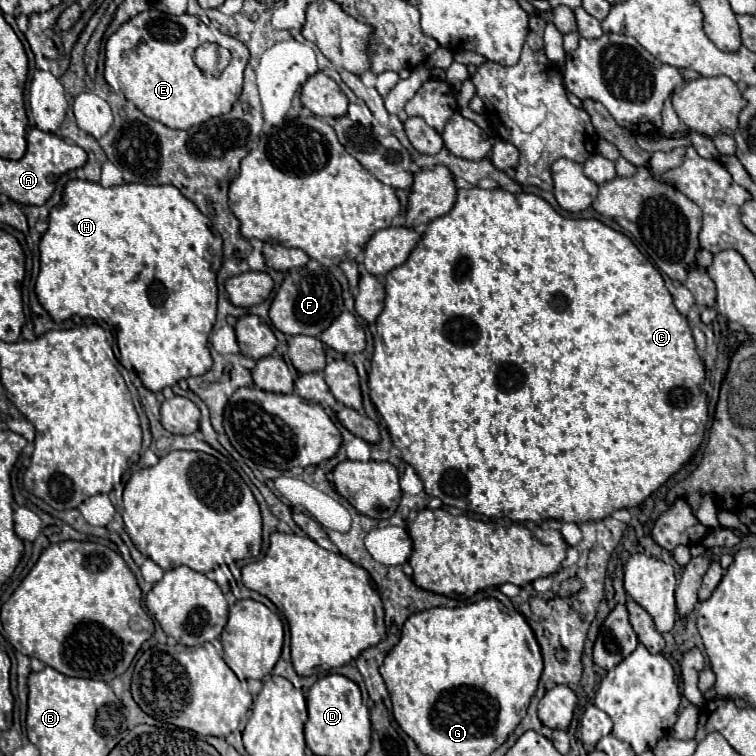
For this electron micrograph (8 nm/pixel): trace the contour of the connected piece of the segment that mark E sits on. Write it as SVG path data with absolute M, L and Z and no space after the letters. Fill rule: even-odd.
M144 11L126 21L105 46L104 79L110 93L122 89L146 117L164 123L170 129L190 129L212 117L224 115L240 97L243 73L248 63L248 49L234 37L208 27L194 15L168 15L162 11ZM202 43L218 43L232 53L230 65L220 77L204 75L194 63L194 51Z

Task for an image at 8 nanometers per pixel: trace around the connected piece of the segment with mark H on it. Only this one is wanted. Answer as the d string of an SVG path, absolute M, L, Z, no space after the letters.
M70 181L64 189L62 203L50 211L48 231L40 240L40 273L36 279L36 295L40 305L50 313L54 321L70 319L72 315L90 317L96 321L106 321L116 331L118 349L120 349L120 363L134 371L146 389L162 391L164 387L176 385L180 379L204 375L212 367L212 357L208 351L208 335L214 327L217 315L218 288L216 273L222 265L220 255L220 235L214 235L208 225L208 217L200 213L200 209L188 201L176 187L172 185L142 185L142 183L122 183L118 187L102 187L100 183L92 181Z

